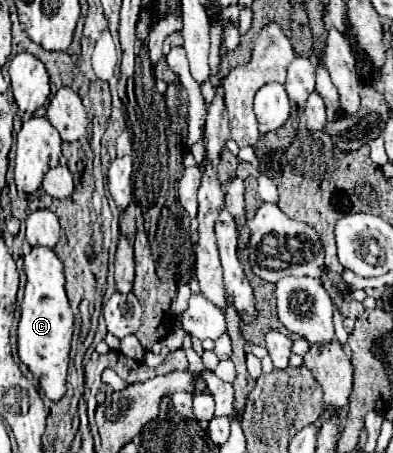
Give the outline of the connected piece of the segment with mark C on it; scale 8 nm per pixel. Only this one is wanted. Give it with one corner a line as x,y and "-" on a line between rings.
32,248
24,258
26,288
20,306
18,324
18,356
28,366
32,376
38,380
44,394
58,402
66,394
66,370
72,340
74,316
64,292
64,266
50,248

